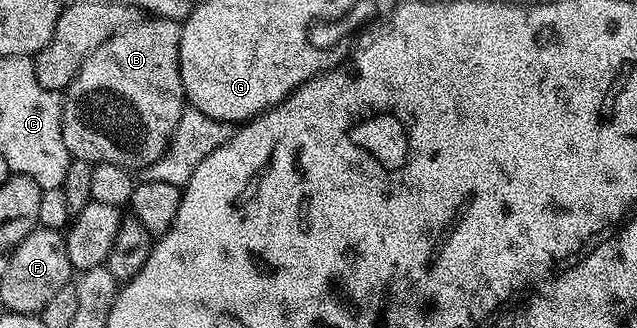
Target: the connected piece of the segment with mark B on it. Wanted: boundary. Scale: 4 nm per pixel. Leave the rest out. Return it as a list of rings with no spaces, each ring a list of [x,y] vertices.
[[[151,16],[146,20],[148,22],[136,21],[134,26],[105,40],[105,44],[81,64],[77,76],[67,85],[63,94],[63,139],[72,158],[92,164],[117,164],[135,172],[153,164],[167,151],[177,120],[181,120],[185,109],[179,71],[179,41],[183,27],[173,18]]]

